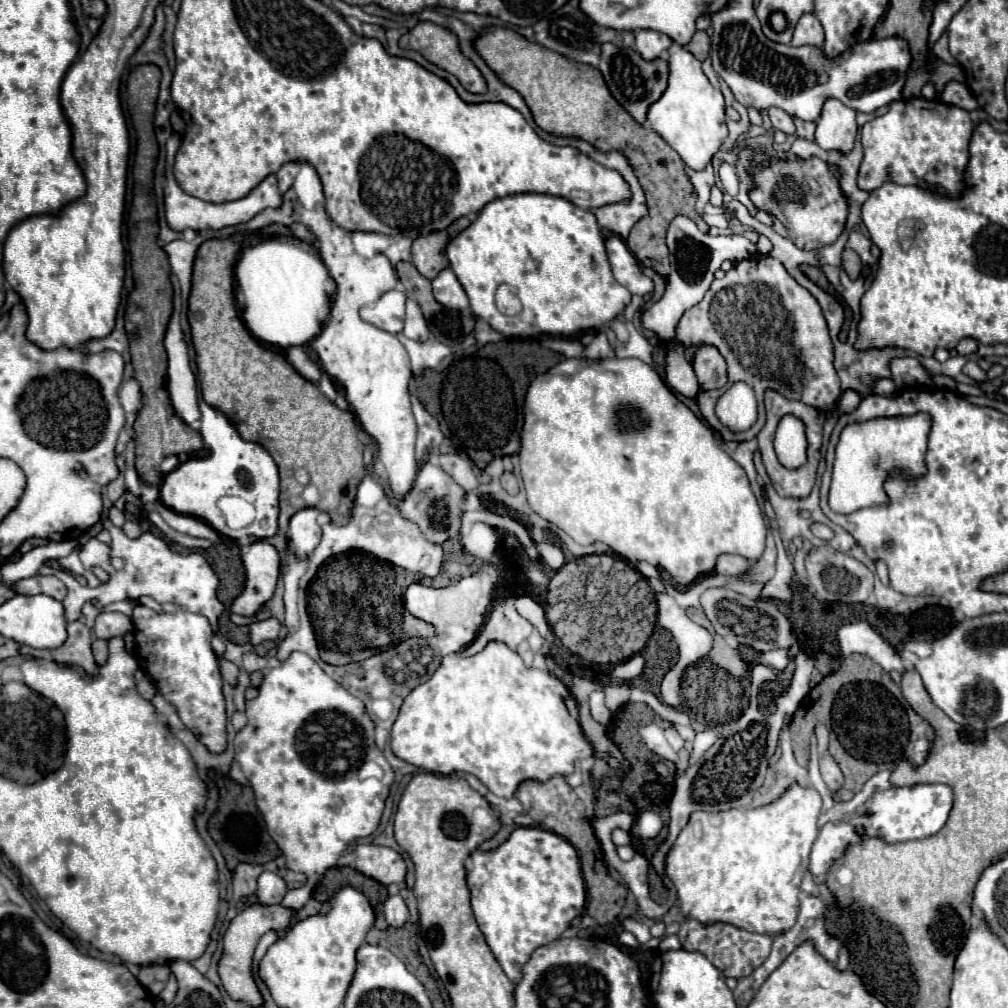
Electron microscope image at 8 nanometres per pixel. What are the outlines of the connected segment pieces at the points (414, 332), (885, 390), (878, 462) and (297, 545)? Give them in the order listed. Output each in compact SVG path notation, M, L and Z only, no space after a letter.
M407 299L407 319L405 319L405 337L411 337L415 341L427 341L429 329L423 321L423 313L419 313L419 305L415 305L413 299Z
M879 379L875 385L873 385L873 393L877 395L885 395L885 397L893 397L895 395L895 383L891 379Z
M926 413L847 425L837 445L829 507L835 513L853 513L865 507L887 505L889 495L885 493L885 481L891 475L901 475L907 481L921 479L927 471L925 453L930 428L931 418Z
M301 509L291 517L287 539L293 545L297 557L309 557L321 539L321 527L317 523L319 509Z

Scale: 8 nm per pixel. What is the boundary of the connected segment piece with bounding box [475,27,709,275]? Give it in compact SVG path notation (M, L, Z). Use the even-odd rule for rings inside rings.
M489 27L489 31L479 35L479 39L475 41L475 49L509 87L517 89L523 95L535 123L543 131L559 137L579 137L583 141L591 141L591 145L595 145L595 149L599 149L601 153L619 151L625 155L645 191L649 207L647 219L639 221L631 229L631 235L627 237L627 247L645 267L667 275L669 251L665 245L665 233L671 219L677 215L687 215L697 223L703 233L709 231L707 223L695 211L693 187L689 177L685 175L685 165L681 157L649 125L637 123L611 97L597 67L571 61L503 27ZM609 101L611 111L605 109Z

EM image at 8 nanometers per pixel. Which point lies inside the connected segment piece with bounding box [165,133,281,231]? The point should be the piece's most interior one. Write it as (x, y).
(182, 211)

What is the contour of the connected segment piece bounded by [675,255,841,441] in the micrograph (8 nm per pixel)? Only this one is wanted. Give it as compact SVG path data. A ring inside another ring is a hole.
M771 255L743 259L735 263L723 279L715 279L703 301L683 313L675 327L675 337L685 349L693 345L715 345L727 359L729 381L725 387L743 381L757 395L757 423L747 431L735 433L715 417L715 405L725 393L725 387L717 391L699 391L697 403L703 417L725 441L753 439L761 431L765 421L763 395L767 389L787 399L803 401L819 411L825 411L841 395L839 377L833 365L835 351L819 303L787 273L783 263Z

